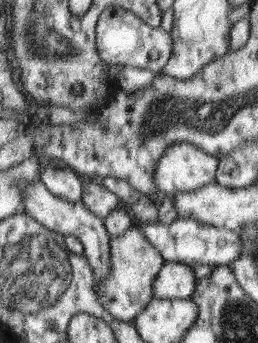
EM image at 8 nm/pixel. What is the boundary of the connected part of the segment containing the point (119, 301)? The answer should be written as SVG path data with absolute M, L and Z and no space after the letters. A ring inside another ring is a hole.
M129 226L121 236L113 238L111 235L109 238L109 247L111 247L111 274L105 278L105 280L95 280L95 290L97 292L97 298L100 299L101 305L108 310L117 320L133 323L137 316L148 306L149 302L153 299L153 282L157 278L157 274L160 274L160 270L165 266L165 262L169 262L169 259L165 259L160 250L145 238L145 234L141 234L139 226Z

